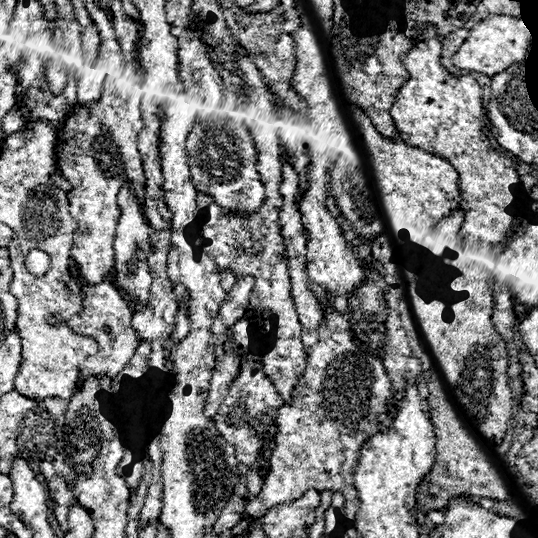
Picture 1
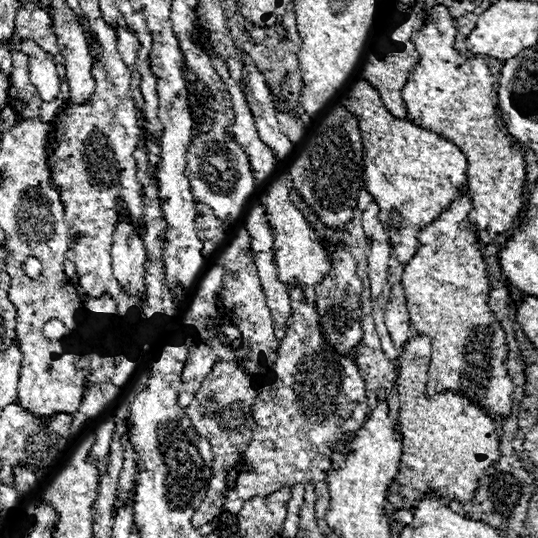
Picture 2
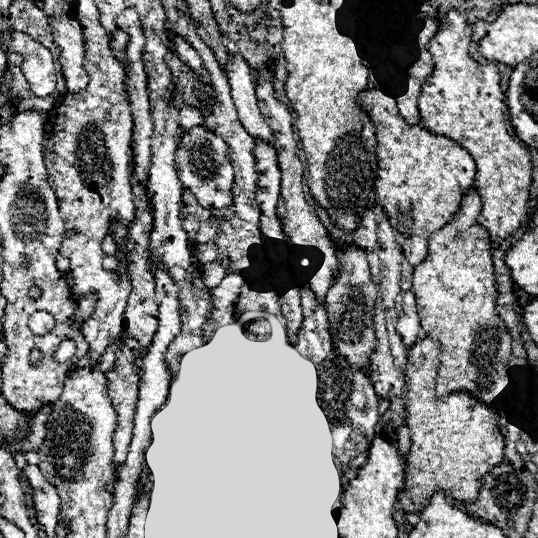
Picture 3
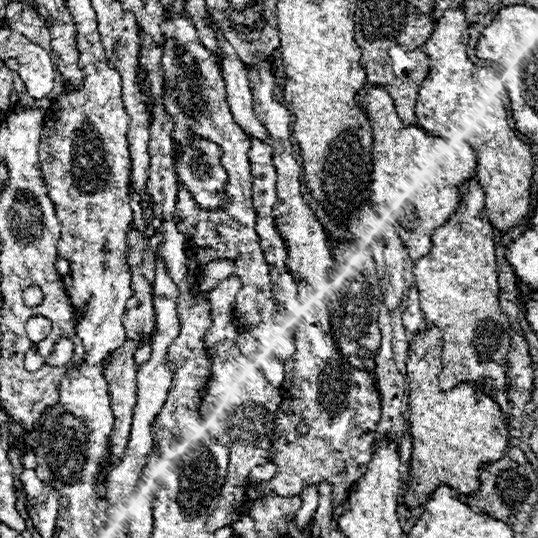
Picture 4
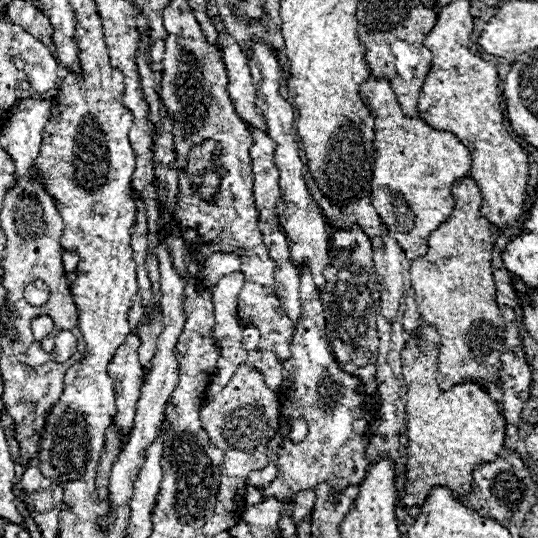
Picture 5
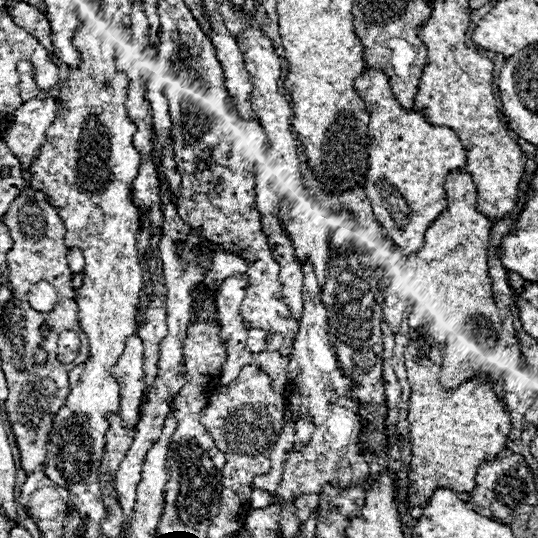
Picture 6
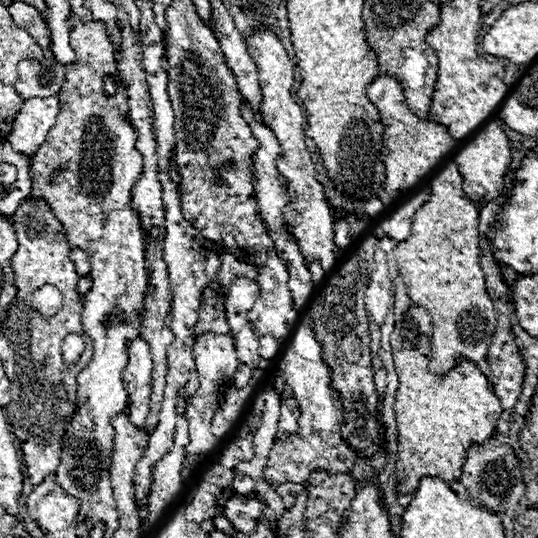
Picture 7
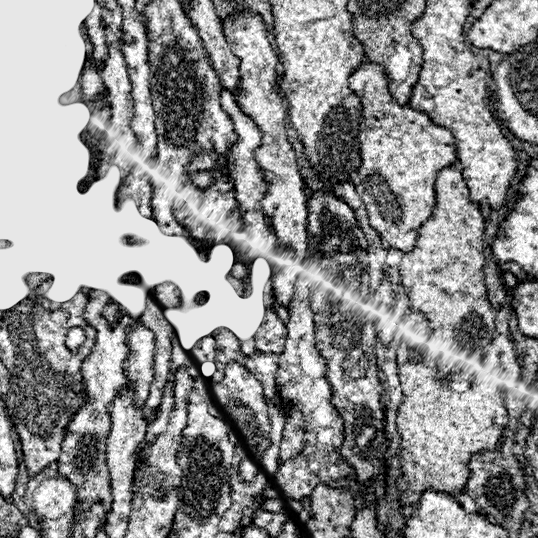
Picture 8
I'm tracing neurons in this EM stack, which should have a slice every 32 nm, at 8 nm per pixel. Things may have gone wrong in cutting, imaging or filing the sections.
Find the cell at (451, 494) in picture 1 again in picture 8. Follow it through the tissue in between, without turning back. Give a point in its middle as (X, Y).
(443, 422)

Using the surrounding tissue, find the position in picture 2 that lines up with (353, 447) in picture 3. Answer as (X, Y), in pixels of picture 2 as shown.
(342, 440)

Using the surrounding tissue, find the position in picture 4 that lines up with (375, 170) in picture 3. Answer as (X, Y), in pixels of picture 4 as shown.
(372, 174)

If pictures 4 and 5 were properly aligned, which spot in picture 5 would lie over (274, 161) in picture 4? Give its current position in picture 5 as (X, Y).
(277, 157)

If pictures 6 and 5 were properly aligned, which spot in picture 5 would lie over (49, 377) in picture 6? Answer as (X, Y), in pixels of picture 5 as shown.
(45, 374)

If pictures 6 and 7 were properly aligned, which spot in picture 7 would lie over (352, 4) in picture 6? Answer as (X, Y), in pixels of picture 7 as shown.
(363, 12)

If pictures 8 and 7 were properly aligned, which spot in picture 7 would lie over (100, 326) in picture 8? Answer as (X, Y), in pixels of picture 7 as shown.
(97, 335)

